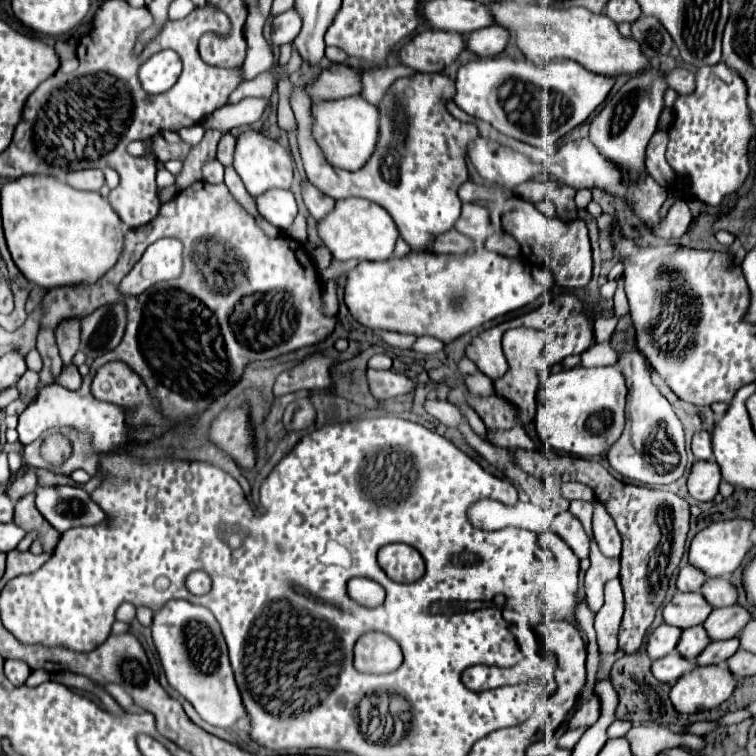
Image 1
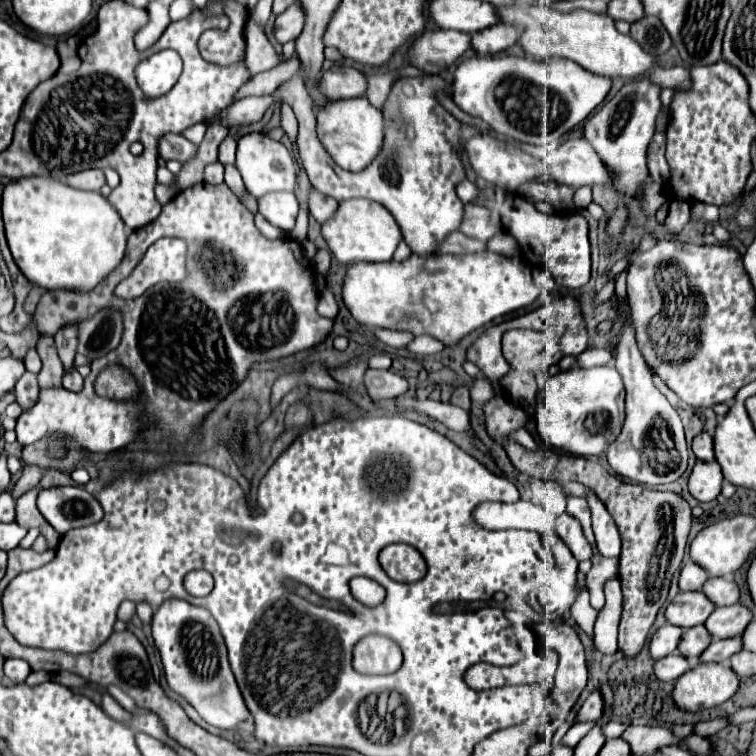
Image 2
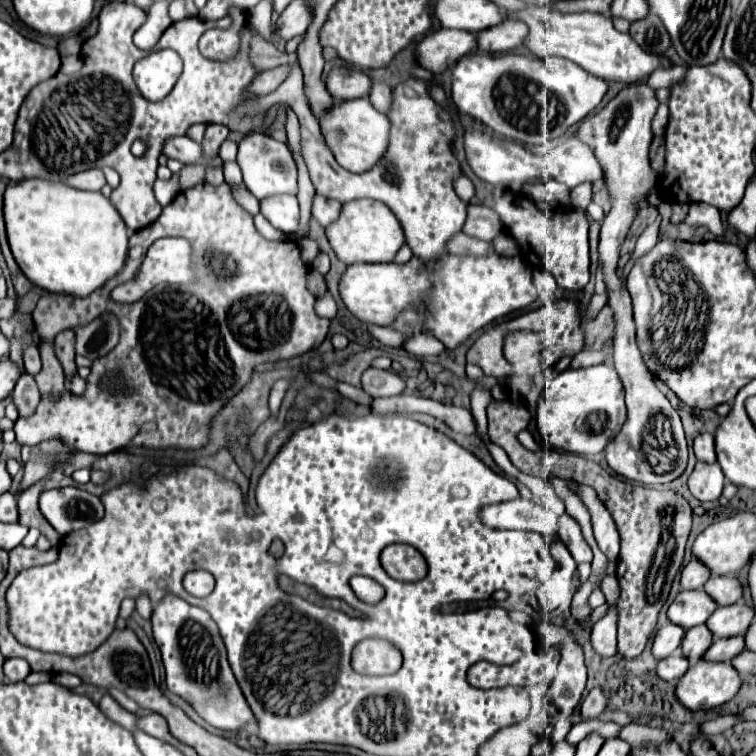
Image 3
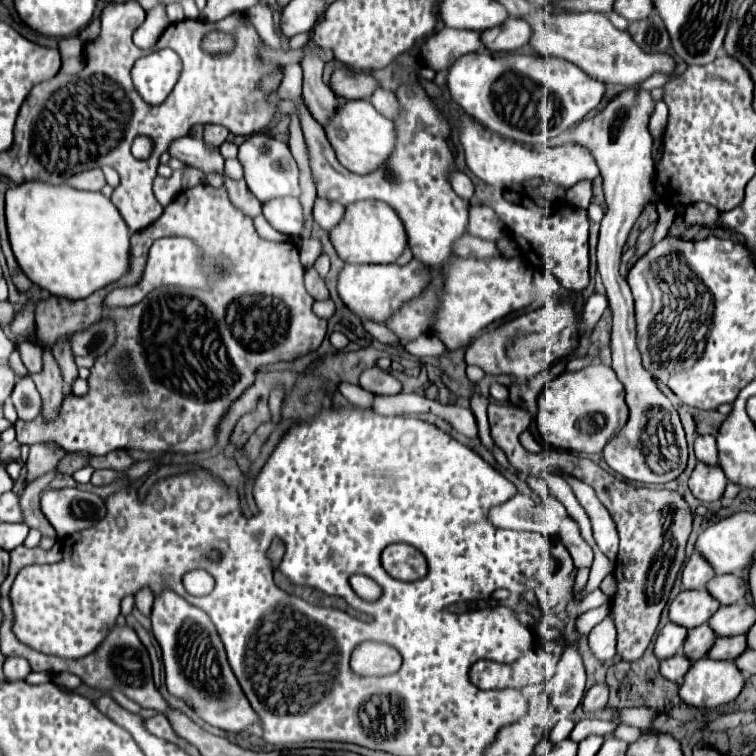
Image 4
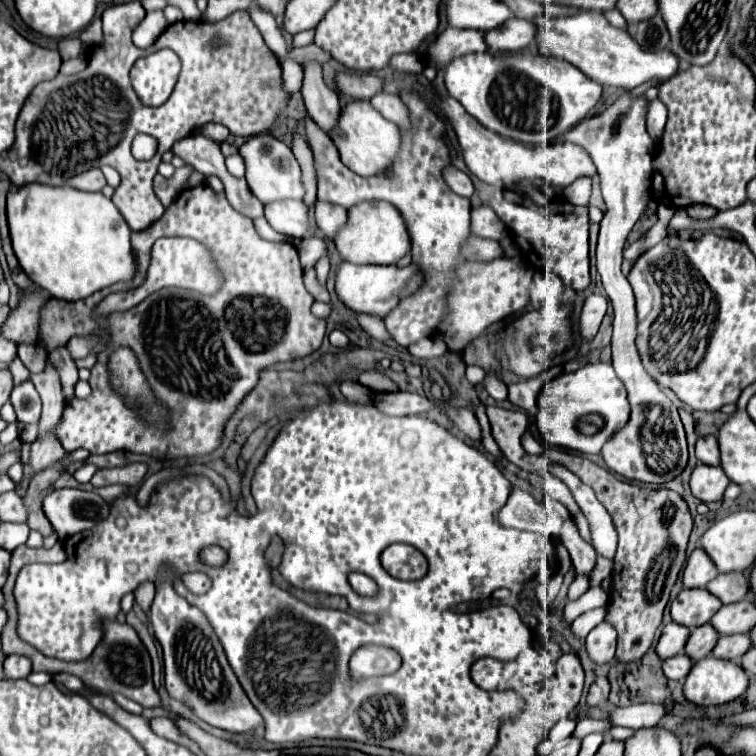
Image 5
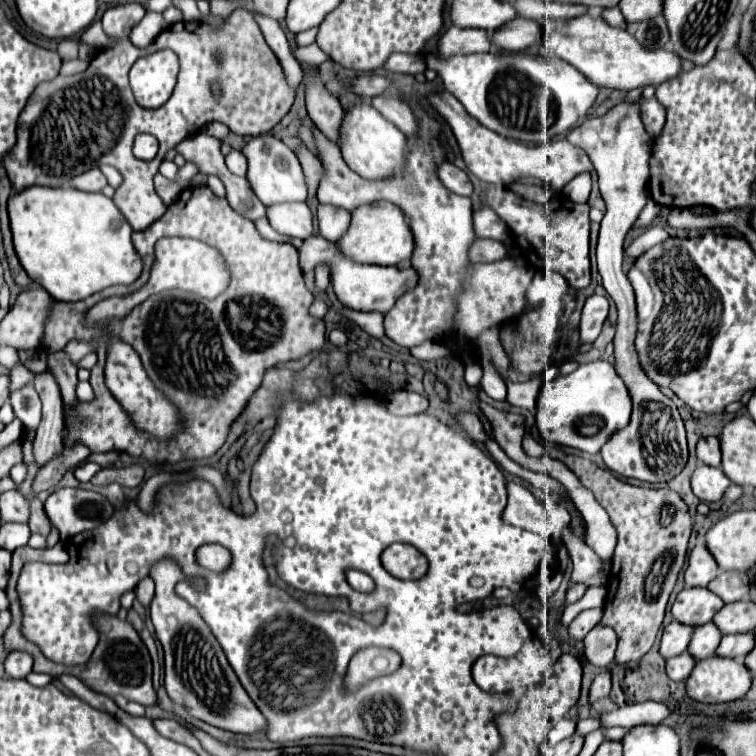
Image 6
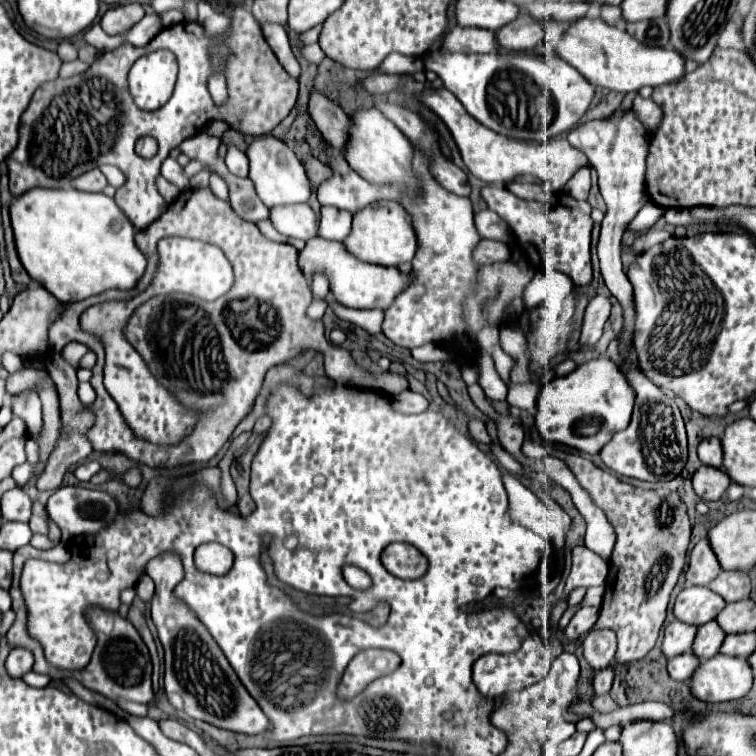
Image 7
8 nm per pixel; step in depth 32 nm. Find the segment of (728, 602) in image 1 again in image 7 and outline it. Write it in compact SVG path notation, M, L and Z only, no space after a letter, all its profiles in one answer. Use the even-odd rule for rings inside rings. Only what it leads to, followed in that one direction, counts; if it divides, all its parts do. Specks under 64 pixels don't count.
M732 570L732 572L720 572L712 584L710 590L720 594L726 602L738 602L750 596L750 576L748 572L742 570Z

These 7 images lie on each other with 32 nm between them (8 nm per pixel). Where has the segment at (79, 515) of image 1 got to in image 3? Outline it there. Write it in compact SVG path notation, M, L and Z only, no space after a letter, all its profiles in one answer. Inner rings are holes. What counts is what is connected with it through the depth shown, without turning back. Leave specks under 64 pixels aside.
M60 488L44 490L40 494L40 512L60 536L66 536L68 532L86 528L88 524L104 518L104 504L90 492Z

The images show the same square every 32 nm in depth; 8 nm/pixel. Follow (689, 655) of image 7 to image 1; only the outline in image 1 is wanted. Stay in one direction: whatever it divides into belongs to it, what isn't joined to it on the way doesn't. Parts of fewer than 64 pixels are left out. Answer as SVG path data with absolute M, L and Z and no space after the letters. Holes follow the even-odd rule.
M670 652L670 656L664 656L656 662L652 662L654 676L660 682L668 682L668 684L674 684L680 676L684 676L690 670L692 670L692 664L688 660L684 660L678 652Z

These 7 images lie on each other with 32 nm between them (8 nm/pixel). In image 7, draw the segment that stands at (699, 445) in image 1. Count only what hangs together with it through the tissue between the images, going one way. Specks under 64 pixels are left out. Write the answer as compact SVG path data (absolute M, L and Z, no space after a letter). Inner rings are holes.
M706 438L700 442L698 446L698 454L702 464L714 466L714 468L722 468L722 460L724 460L724 452L722 452L722 442L720 438Z

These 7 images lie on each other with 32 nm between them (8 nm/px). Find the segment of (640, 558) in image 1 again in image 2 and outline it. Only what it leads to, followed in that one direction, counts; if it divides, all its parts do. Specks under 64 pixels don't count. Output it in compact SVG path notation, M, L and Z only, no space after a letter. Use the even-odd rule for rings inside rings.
M548 450L544 454L544 468L554 480L576 480L592 488L618 526L622 536L618 580L624 594L618 650L626 658L634 658L644 648L648 632L656 622L656 614L666 602L672 576L680 568L680 562L684 558L692 510L682 496L674 492L644 488L640 484L622 482L616 476L608 474L598 462L586 460L584 456L554 454L554 450Z

